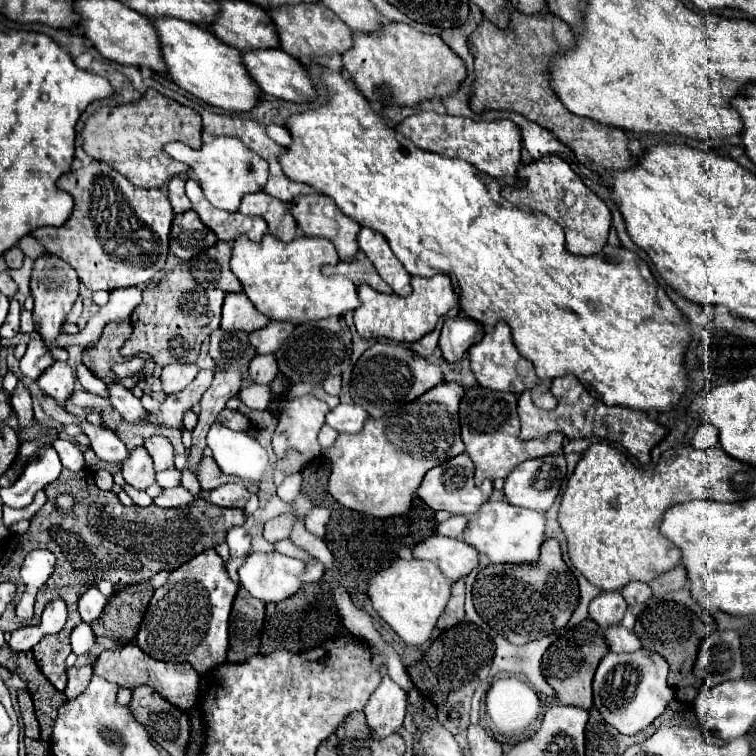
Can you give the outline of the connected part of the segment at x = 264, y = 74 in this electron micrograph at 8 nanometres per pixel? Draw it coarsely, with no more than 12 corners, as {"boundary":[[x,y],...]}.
{"boundary":[[282,48],[242,52],[264,94],[304,104],[318,92]]}

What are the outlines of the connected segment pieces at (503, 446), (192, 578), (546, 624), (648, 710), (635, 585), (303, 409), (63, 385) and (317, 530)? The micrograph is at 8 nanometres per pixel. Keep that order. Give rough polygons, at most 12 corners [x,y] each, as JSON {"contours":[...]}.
{"contours":[[[466,390],[460,424],[476,484],[558,454],[562,432],[520,440],[518,398]],[[216,550],[172,570],[136,644],[206,674],[238,584]],[[554,538],[488,564],[476,612],[516,646],[564,628],[576,578]],[[608,652],[594,706],[620,734],[650,726],[676,698],[668,662]],[[630,582],[622,588],[626,602],[646,602],[652,592],[644,582]],[[312,394],[290,400],[272,446],[318,456],[328,404]],[[56,360],[36,382],[44,394],[66,402],[76,374]],[[314,506],[304,522],[312,534],[324,536],[330,510]]]}

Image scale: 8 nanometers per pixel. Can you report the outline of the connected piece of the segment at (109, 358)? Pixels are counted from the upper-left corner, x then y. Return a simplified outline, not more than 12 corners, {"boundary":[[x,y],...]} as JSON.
{"boundary":[[128,320],[108,322],[84,348],[82,362],[106,384],[132,388],[140,378],[116,378],[120,346],[132,334]]}

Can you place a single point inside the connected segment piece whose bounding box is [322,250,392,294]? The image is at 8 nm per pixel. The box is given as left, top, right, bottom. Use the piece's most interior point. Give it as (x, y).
(361, 271)

